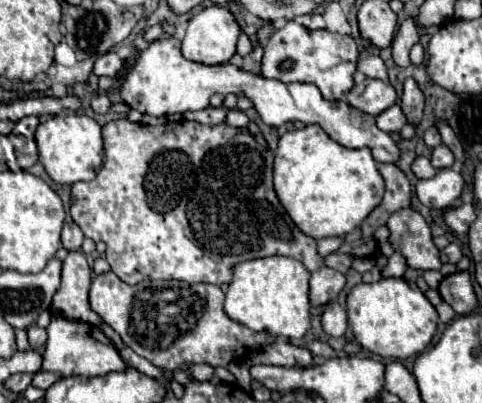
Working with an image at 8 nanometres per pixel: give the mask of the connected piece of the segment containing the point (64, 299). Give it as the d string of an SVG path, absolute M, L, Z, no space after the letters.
M72 251L62 265L62 285L54 295L52 309L62 313L66 319L100 325L102 319L88 305L92 271L82 251Z

